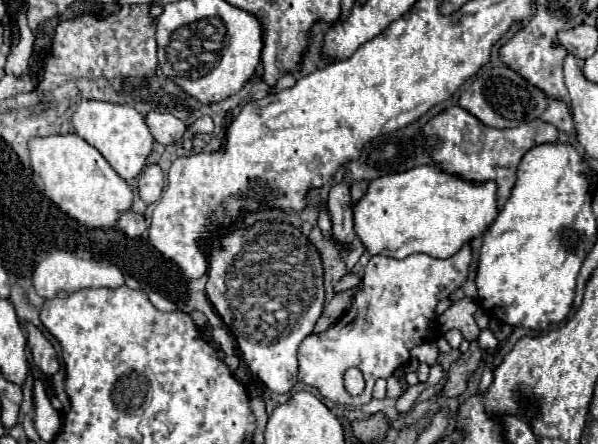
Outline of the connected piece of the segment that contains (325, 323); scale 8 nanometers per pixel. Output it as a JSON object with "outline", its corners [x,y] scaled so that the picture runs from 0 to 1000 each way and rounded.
{"outline":[[[597,644],[597,649],[590,649],[590,653],[580,653],[580,658],[567,658],[567,662],[560,662],[560,671],[543,689],[537,716],[530,721],[530,730],[527,730],[527,748],[540,748],[540,743],[547,743],[557,725],[564,725],[567,712],[584,694],[584,676],[587,676],[587,667],[590,667],[600,649],[604,649],[604,644]]]}

